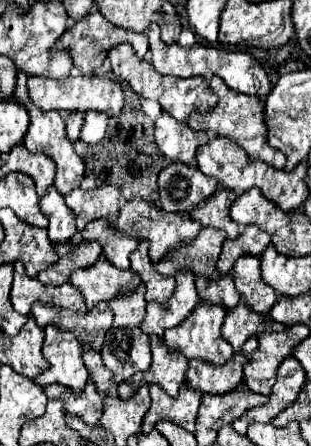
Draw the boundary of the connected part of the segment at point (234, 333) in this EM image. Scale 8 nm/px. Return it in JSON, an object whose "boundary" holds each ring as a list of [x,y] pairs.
{"boundary":[[[242,301],[238,303],[238,309],[234,313],[228,313],[224,325],[222,325],[222,337],[234,347],[234,353],[240,353],[240,347],[250,339],[258,337],[260,333],[274,333],[274,331],[284,331],[286,327],[270,321],[268,317],[262,317],[258,313],[250,313]]]}

